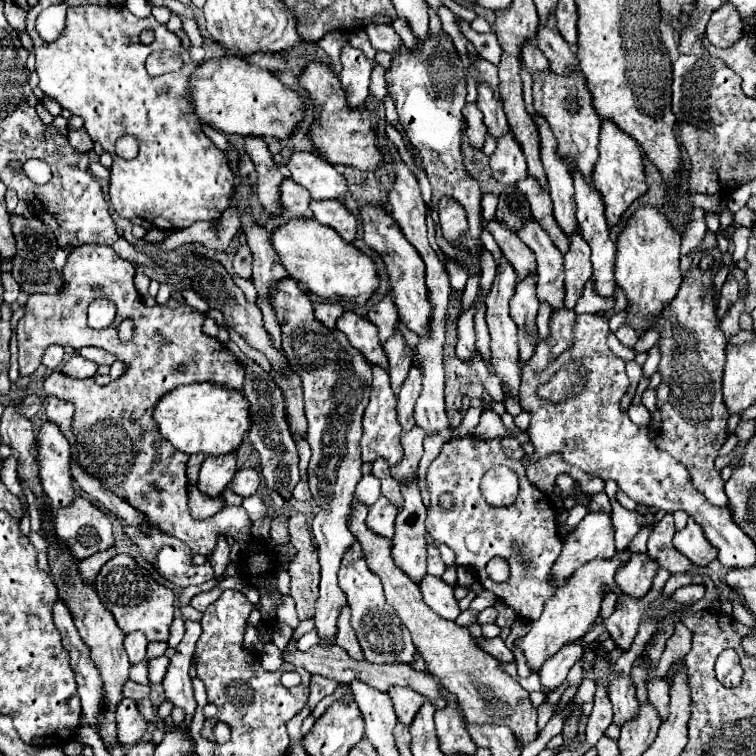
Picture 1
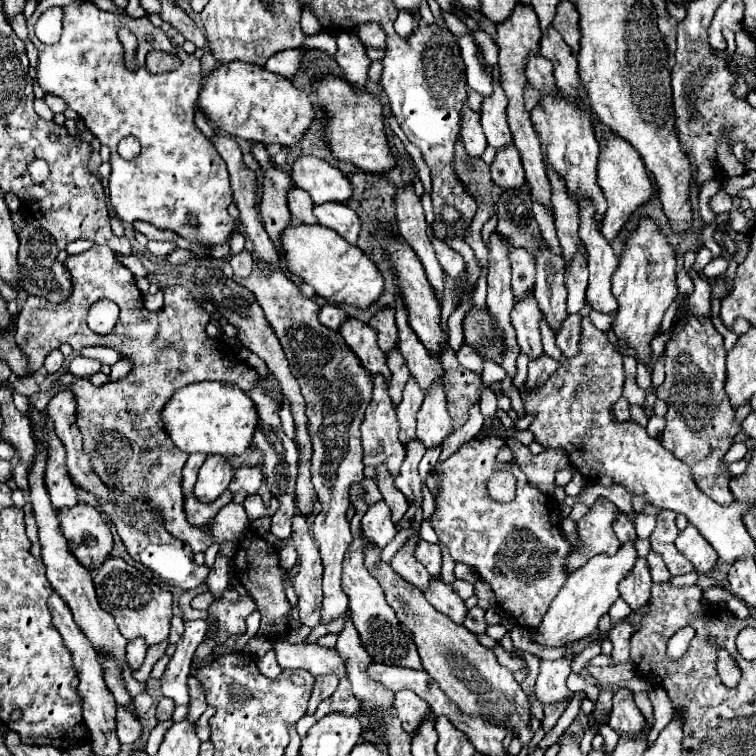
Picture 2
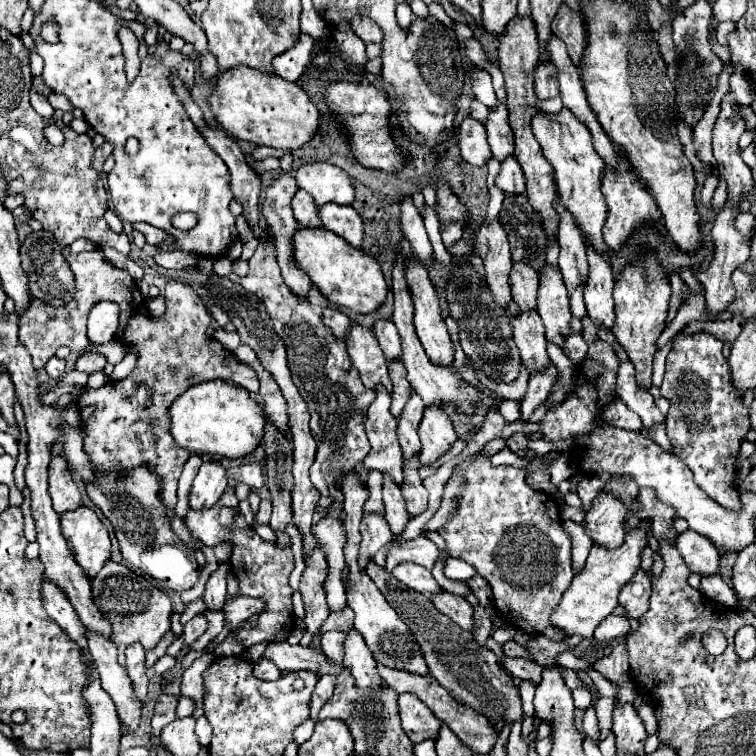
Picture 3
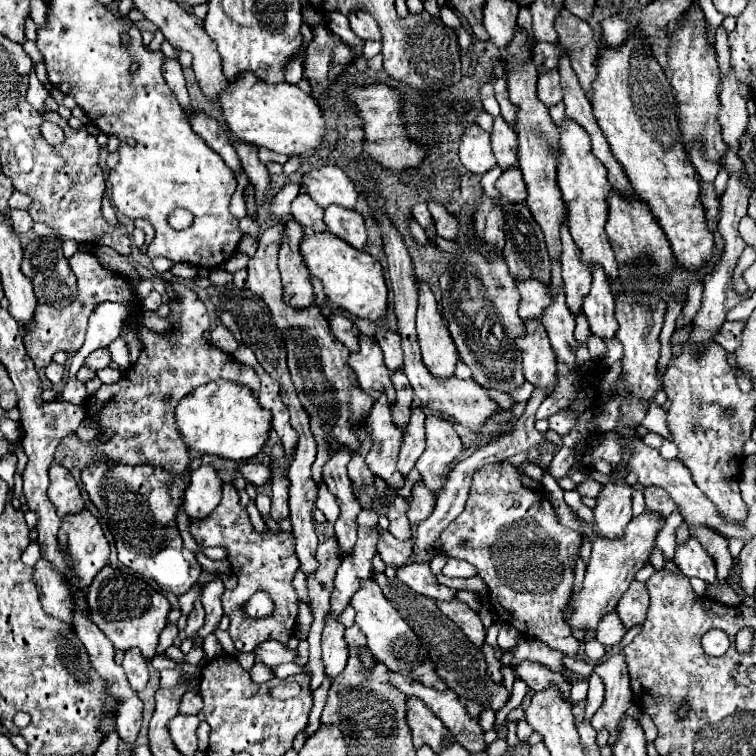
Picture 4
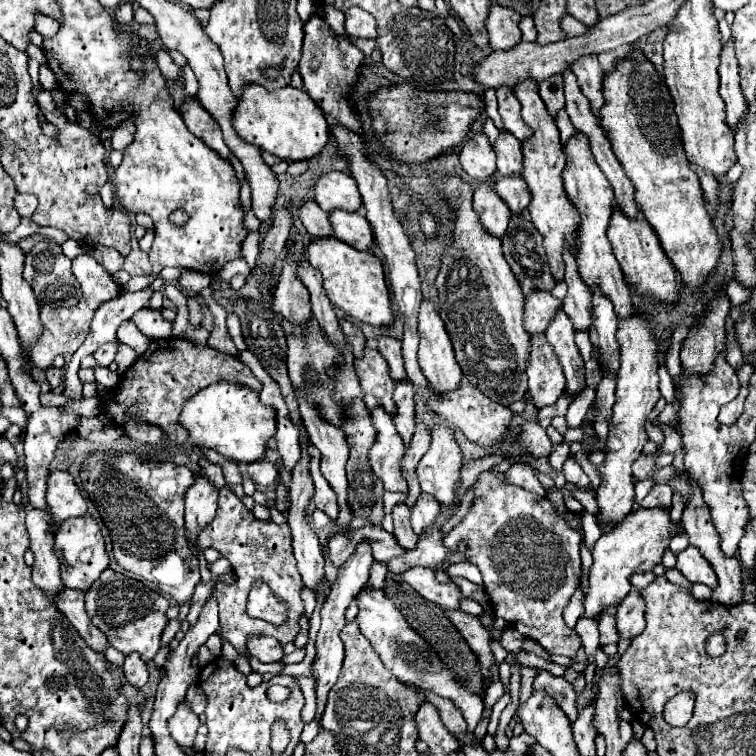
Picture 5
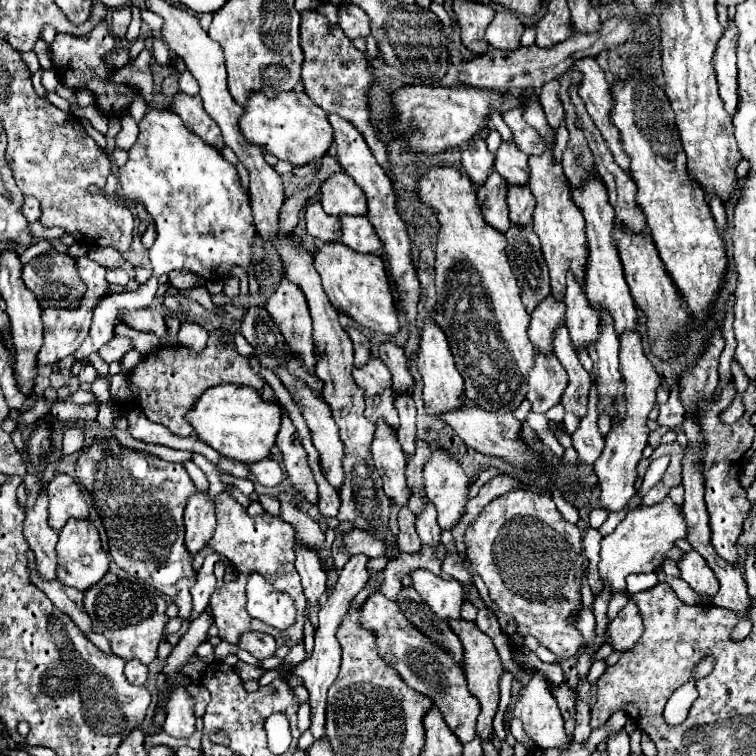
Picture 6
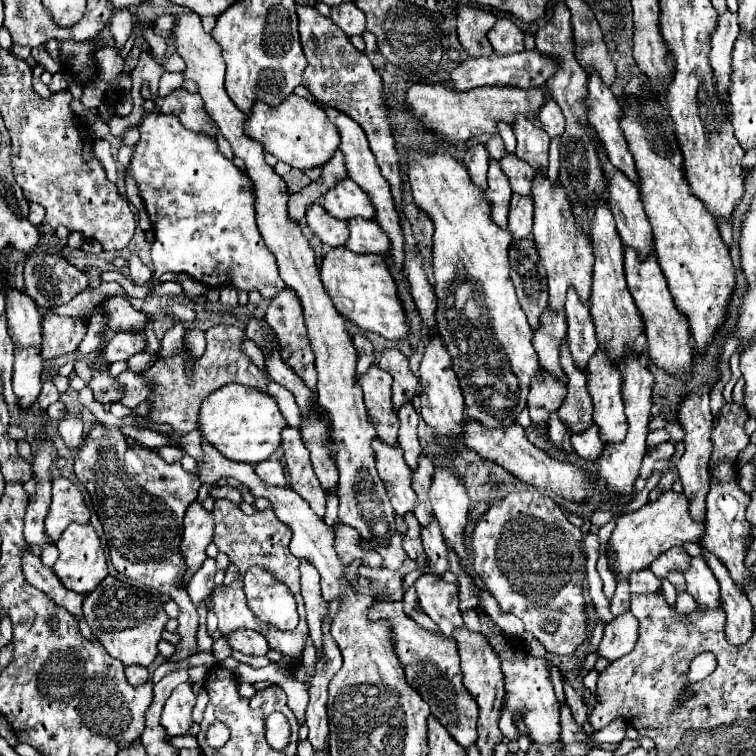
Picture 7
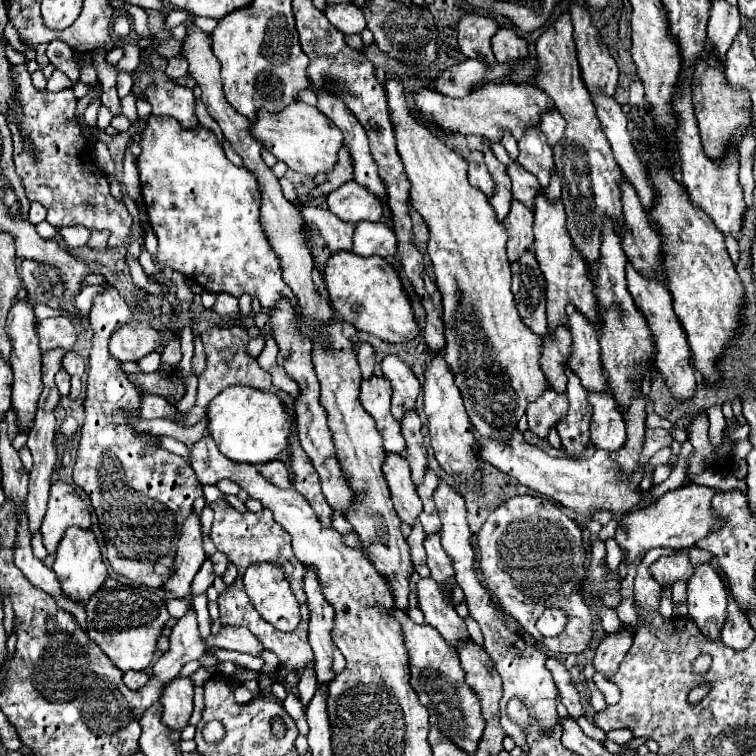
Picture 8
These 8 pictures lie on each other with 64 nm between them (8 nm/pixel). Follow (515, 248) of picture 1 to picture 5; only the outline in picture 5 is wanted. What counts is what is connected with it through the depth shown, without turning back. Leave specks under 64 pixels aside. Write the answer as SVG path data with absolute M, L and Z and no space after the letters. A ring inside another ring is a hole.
M528 292L524 300L524 328L528 334L544 332L554 312L562 306L550 292Z

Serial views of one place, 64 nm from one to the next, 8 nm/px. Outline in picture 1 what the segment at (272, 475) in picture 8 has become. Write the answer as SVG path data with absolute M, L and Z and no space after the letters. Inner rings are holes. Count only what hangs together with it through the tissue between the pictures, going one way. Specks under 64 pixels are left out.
M246 468L246 470L238 470L232 478L232 482L228 484L228 488L238 494L238 496L252 496L256 494L256 488L260 484L260 476L254 468Z

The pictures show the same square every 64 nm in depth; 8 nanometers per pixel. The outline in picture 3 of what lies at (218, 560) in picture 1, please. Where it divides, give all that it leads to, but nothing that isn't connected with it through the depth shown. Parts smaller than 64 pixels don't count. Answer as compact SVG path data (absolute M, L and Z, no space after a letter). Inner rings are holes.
M220 564L216 572L212 572L210 580L206 582L206 592L202 594L208 610L220 610L226 600L226 578L228 578L228 564Z

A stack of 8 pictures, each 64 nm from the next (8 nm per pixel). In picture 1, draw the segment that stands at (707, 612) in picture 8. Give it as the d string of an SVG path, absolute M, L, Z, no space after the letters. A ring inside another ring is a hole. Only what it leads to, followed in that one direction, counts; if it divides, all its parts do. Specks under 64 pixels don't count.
M688 518L684 530L676 532L674 548L690 558L696 566L708 566L716 558L716 550L712 548L712 544L708 544L704 528L700 528L700 524L696 524L696 520L692 518Z

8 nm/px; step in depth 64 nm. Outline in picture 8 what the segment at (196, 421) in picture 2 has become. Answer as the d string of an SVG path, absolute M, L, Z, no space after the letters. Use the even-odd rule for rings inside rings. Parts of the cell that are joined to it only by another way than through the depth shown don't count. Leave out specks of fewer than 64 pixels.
M250 386L226 388L208 404L208 432L212 440L216 440L220 452L234 462L264 464L276 460L288 448L290 426L292 420L284 412L280 398Z

